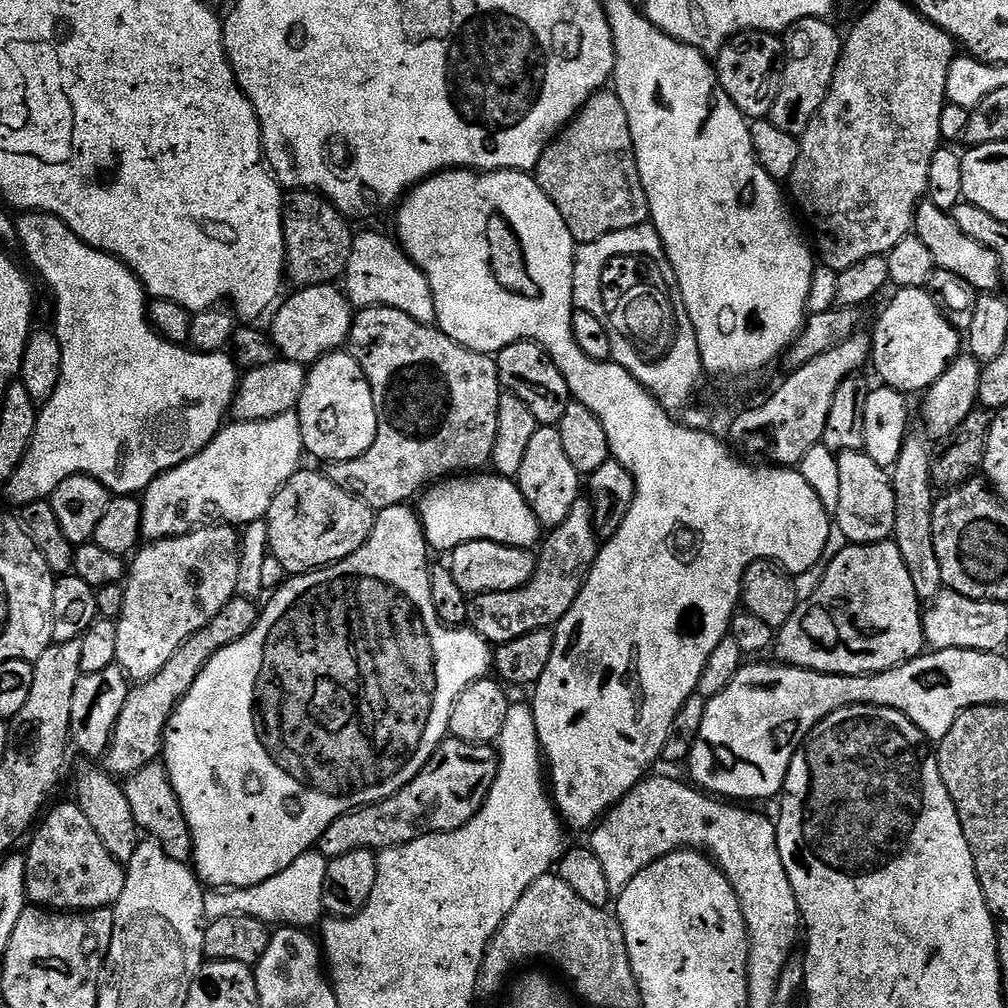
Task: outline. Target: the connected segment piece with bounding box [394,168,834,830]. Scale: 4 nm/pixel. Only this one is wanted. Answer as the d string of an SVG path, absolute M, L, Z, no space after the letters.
M450 168L446 172L437 172L435 176L412 187L411 192L401 199L395 209L396 232L398 241L405 254L420 267L430 282L430 290L434 294L434 310L436 324L441 332L445 332L451 340L458 342L463 348L475 352L495 354L501 352L513 341L531 340L562 370L562 378L566 378L566 386L570 390L575 403L586 406L598 422L602 422L602 430L606 430L606 442L611 459L626 466L628 473L634 478L636 493L634 502L622 522L618 526L618 534L603 541L597 551L596 561L574 602L574 606L559 624L555 625L554 650L550 650L550 662L546 662L546 670L542 670L542 678L534 685L536 692L530 703L530 714L536 723L538 742L543 759L547 764L547 779L550 781L550 795L561 821L569 829L585 828L591 830L600 823L605 812L616 804L635 784L645 779L646 773L657 760L661 759L666 738L670 734L670 726L682 710L685 702L693 696L698 686L698 678L702 674L702 666L706 666L706 658L714 652L714 646L729 635L732 627L732 615L741 603L740 584L744 581L744 572L755 560L771 560L785 570L799 574L810 570L822 558L822 550L826 550L826 538L830 538L830 530L834 526L833 517L818 502L818 494L810 490L806 478L796 468L779 466L757 466L745 462L723 439L712 436L711 431L688 429L680 422L671 420L670 412L636 381L622 365L606 360L592 360L578 346L572 329L573 277L576 269L577 242L570 234L566 222L562 222L562 214L558 214L558 206L546 198L546 194L538 186L535 175L527 172L477 172L467 168Z

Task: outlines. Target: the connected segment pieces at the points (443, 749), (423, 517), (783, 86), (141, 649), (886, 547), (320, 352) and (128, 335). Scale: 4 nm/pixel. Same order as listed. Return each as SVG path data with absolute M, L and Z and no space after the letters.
M445 739L444 743L440 744L434 754L426 762L426 766L422 766L422 770L415 778L411 780L406 787L398 790L390 798L380 800L377 804L370 804L366 808L358 808L355 812L347 812L345 816L340 816L334 822L330 822L330 826L326 826L326 830L322 834L318 845L318 852L324 855L324 858L333 856L341 856L342 854L350 854L354 850L387 850L390 848L399 848L401 844L409 844L423 836L429 836L432 832L449 832L450 830L458 830L462 826L466 826L466 822L470 822L470 818L474 818L474 814L478 814L478 810L484 805L484 799L488 796L490 786L496 782L496 772L500 769L501 761L498 759L498 753L495 747L486 744L467 744L461 740Z
M484 474L453 475L431 485L419 497L418 515L429 549L448 554L471 540L535 549L542 540L542 526L521 494L519 483L506 476L480 475Z
M824 18L800 20L788 29L782 44L782 67L778 72L776 97L770 119L774 126L778 126L778 130L786 130L786 134L797 138L804 135L814 114L818 114L822 102L826 102L834 70L840 61L842 36L828 22Z
M201 526L187 536L153 540L131 557L122 610L116 620L116 663L124 669L129 681L149 680L162 670L186 638L202 630L226 602L233 600L239 561L240 536L232 526Z
M892 540L843 548L828 564L818 590L797 603L774 640L777 661L835 676L885 672L913 660L925 648L922 602Z
M335 283L310 286L293 293L288 301L285 299L275 309L277 312L270 327L270 339L283 359L311 366L328 352L335 352L347 345L354 309Z
M25 212L17 215L14 223L16 240L24 247L25 258L36 267L36 272L44 279L45 286L52 288L52 300L56 303L54 331L62 350L62 370L54 394L39 409L36 418L36 433L32 436L28 453L24 455L24 460L6 485L8 496L16 504L32 504L35 500L42 499L43 496L44 499L51 497L52 491L62 481L78 475L94 477L112 494L115 494L119 488L133 488L137 494L142 494L163 472L169 472L174 466L194 458L194 454L203 450L220 433L221 428L225 427L232 411L236 387L240 385L241 369L227 351L197 352L178 344L171 344L161 338L146 319L146 293L140 279L121 260L117 260L109 252L101 252L99 248L91 248L83 240L79 240L56 216L45 212Z

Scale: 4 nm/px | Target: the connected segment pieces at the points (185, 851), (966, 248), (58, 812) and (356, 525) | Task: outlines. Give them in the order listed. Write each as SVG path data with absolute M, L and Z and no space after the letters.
M163 763L142 766L142 770L123 781L122 787L130 802L130 810L134 810L136 825L141 833L159 844L166 855L174 857L178 862L191 865L192 842L188 835L188 824L184 820L180 799L176 797L176 791L172 788Z
M931 202L921 203L916 210L914 234L926 246L926 250L930 250L930 258L934 258L937 268L950 270L950 274L958 274L958 278L966 278L966 282L970 282L970 286L974 286L977 293L992 294L999 289L996 287L1001 287L1000 263L994 250L962 234L962 230L958 230L958 222L954 222L954 218L947 211L939 209Z
M68 802L51 808L31 833L32 845L26 851L28 900L48 910L112 908L126 886L125 865L102 846L102 838L77 804Z
M301 470L280 487L270 506L266 517L268 550L282 562L285 573L302 576L358 551L370 538L375 521L373 509L342 490L323 471Z

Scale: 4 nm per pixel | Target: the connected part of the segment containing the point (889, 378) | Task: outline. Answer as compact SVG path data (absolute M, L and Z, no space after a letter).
M902 288L893 291L892 301L884 308L884 313L876 320L876 329L871 329L872 354L871 367L876 367L880 375L879 383L885 388L892 388L895 392L923 394L928 387L951 366L962 352L962 336L956 333L956 328L945 312L937 306L934 298L924 288Z

